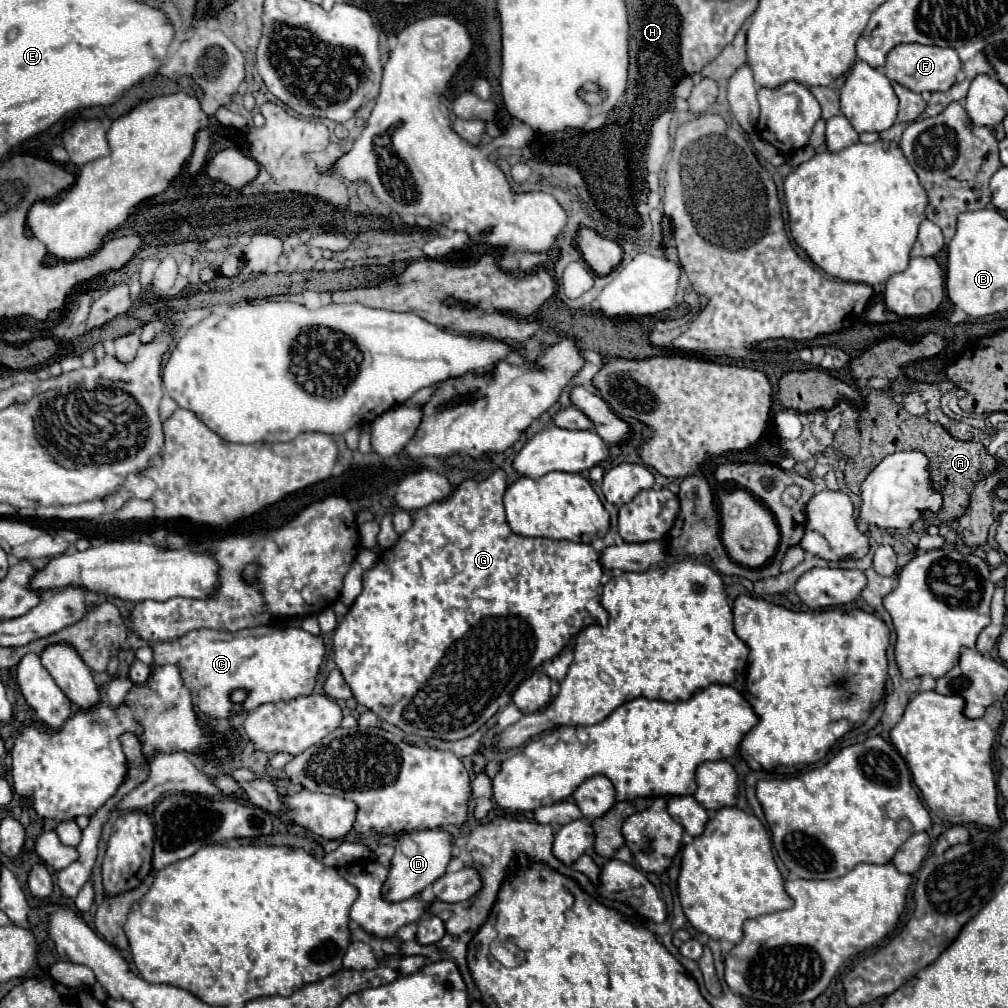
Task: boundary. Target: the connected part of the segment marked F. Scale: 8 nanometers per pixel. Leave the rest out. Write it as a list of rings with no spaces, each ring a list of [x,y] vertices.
[[[909,43],[909,45],[897,45],[889,51],[883,73],[887,79],[897,81],[899,85],[907,87],[913,93],[923,93],[923,91],[933,93],[933,91],[947,91],[949,87],[953,87],[957,81],[959,69],[961,69],[961,61],[955,49]]]

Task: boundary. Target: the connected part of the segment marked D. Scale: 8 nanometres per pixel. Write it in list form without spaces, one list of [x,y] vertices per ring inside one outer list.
[[[413,831],[403,833],[395,845],[395,855],[391,859],[387,881],[383,883],[383,899],[391,903],[407,901],[415,897],[419,891],[429,887],[435,879],[445,873],[445,867],[451,859],[451,835],[447,831]]]

